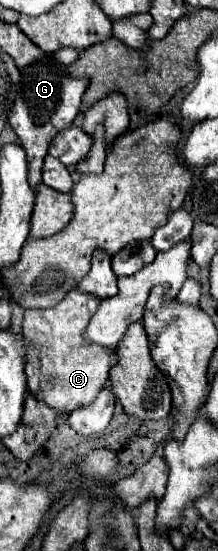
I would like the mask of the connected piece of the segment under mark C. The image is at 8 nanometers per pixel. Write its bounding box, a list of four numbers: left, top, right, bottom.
[22,290,116,416]

